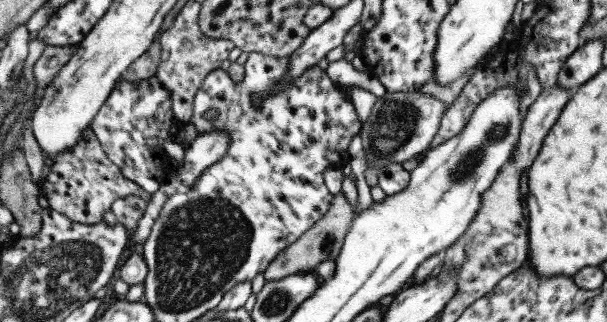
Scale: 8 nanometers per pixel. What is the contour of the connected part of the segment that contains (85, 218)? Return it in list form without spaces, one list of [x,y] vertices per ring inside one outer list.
[[[87,128],[79,142],[71,150],[46,161],[45,171],[39,182],[42,196],[49,201],[50,209],[62,213],[71,222],[78,224],[98,224],[103,221],[105,211],[113,202],[127,196],[139,196],[150,202],[153,195],[146,192],[135,181],[129,180],[120,168],[105,154],[95,133]]]

